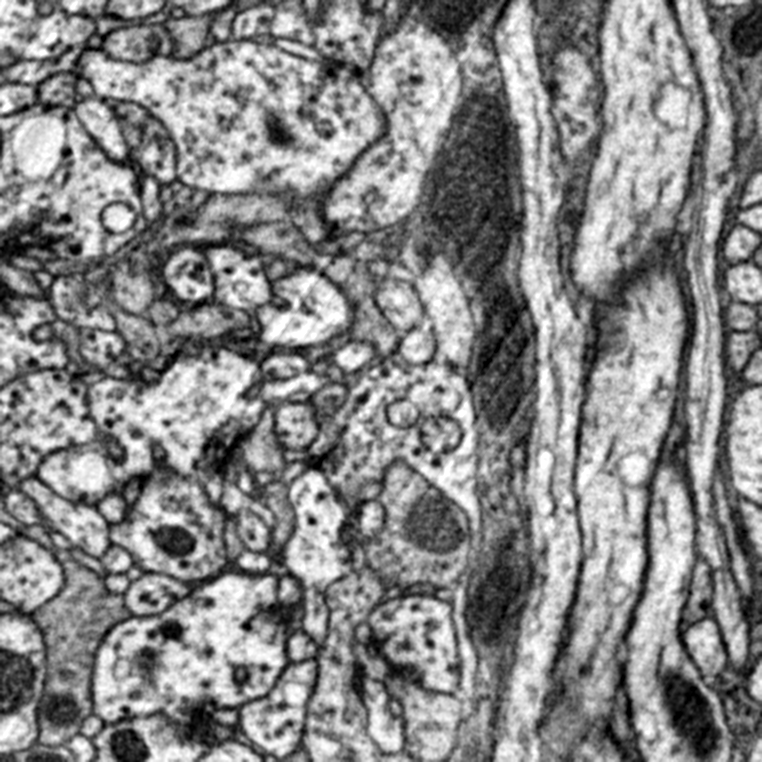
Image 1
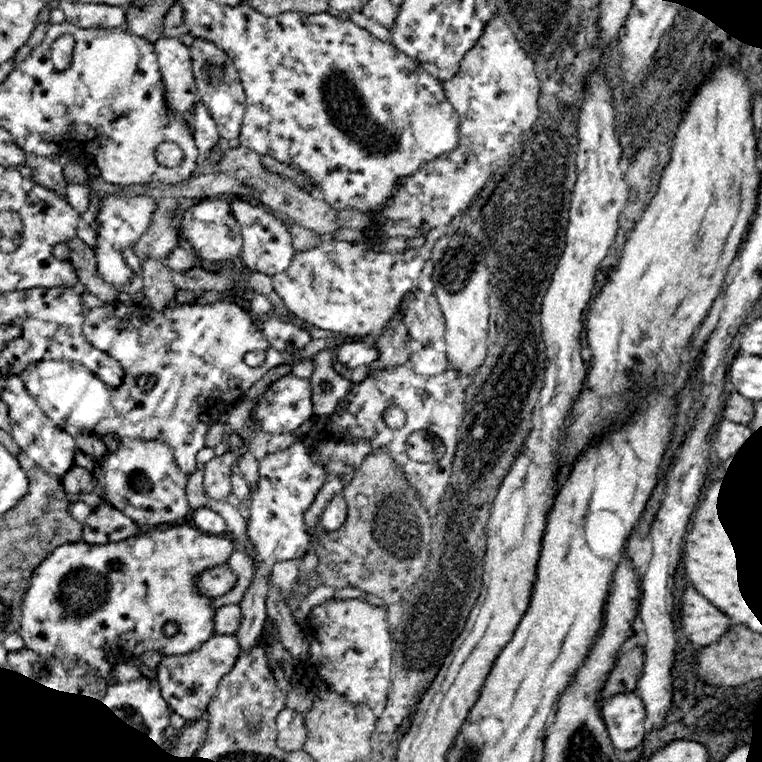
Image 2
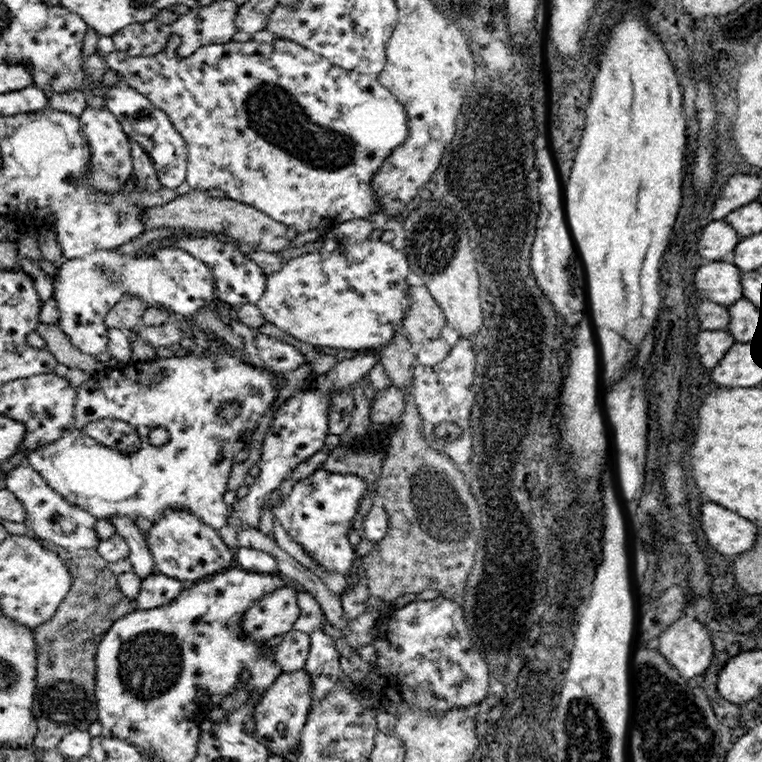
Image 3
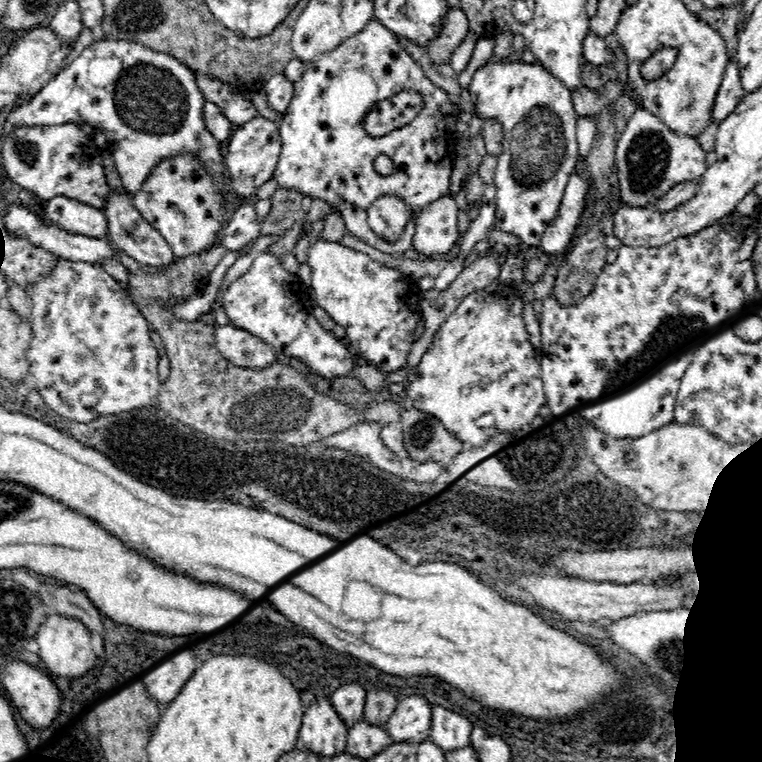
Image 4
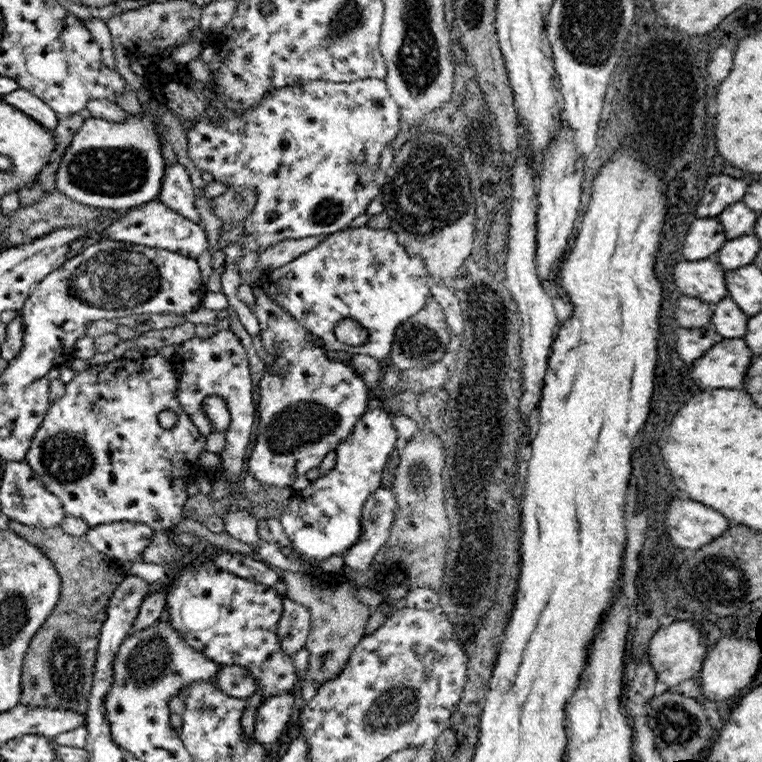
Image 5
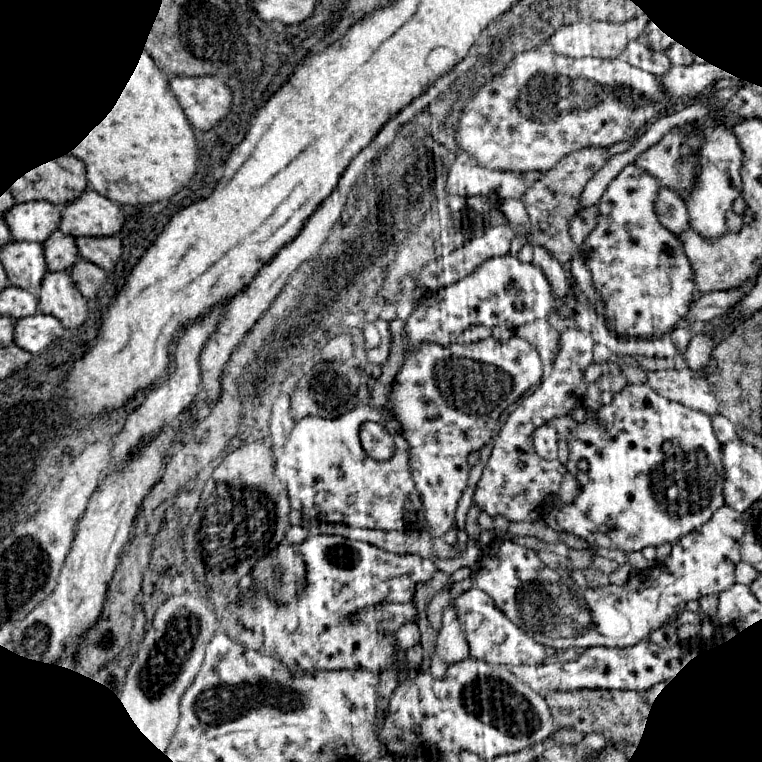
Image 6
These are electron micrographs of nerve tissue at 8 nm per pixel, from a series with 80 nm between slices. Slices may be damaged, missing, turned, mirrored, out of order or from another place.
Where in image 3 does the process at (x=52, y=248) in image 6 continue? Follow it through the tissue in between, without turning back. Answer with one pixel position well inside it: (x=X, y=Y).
(x=747, y=324)

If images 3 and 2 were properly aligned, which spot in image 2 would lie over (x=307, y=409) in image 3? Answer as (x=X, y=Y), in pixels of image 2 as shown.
(x=296, y=389)

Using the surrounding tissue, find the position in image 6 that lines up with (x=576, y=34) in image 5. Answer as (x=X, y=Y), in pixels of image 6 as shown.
(x=31, y=570)

